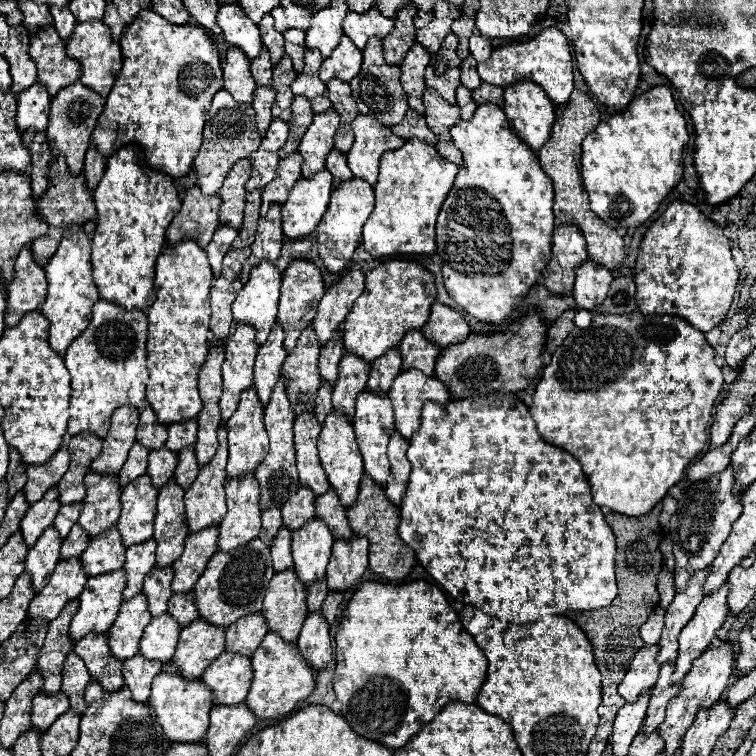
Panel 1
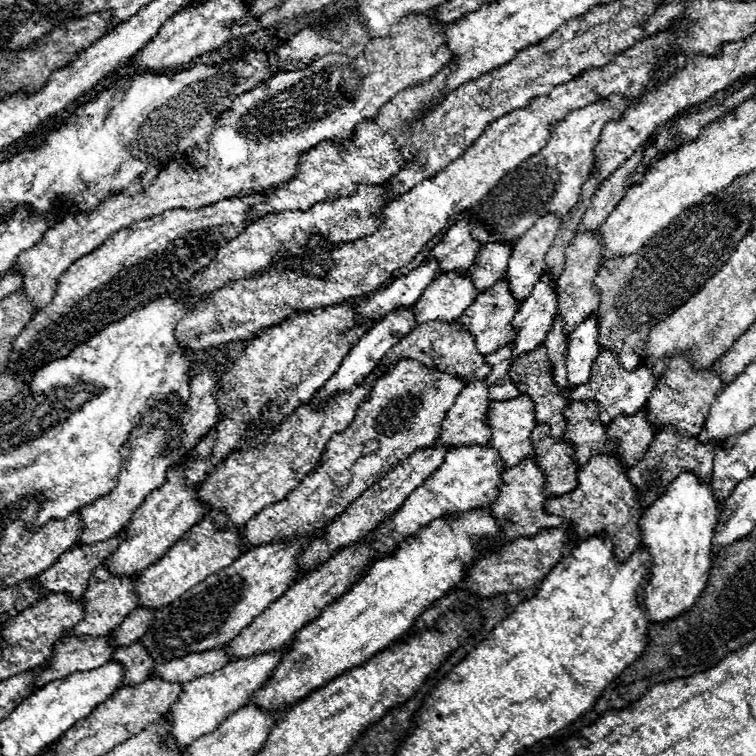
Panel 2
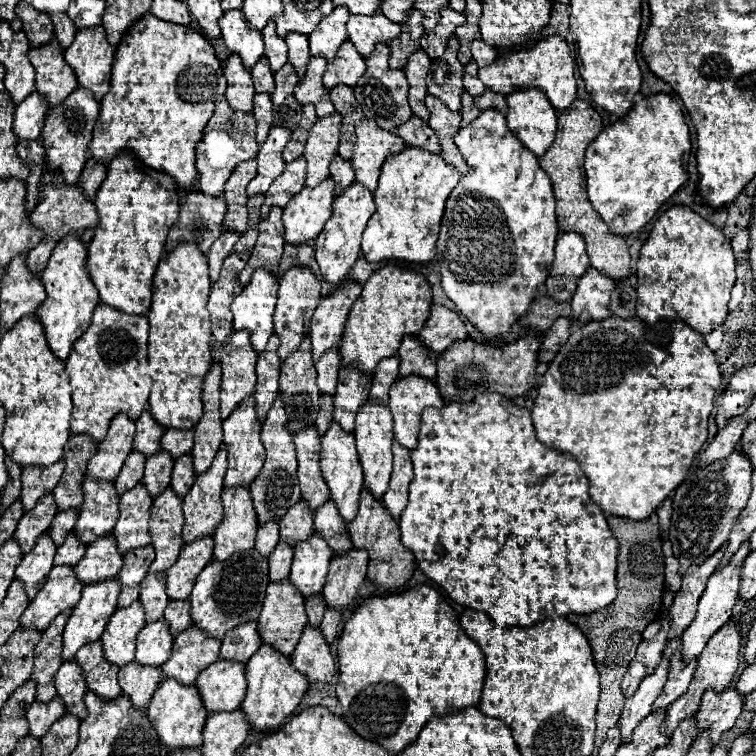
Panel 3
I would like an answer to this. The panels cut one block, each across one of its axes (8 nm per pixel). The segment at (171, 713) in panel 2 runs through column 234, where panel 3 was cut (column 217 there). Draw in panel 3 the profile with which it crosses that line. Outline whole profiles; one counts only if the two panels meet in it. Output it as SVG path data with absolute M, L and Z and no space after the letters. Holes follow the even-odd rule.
M218 660L202 670L196 686L208 714L238 710L246 694L246 664L236 660Z

